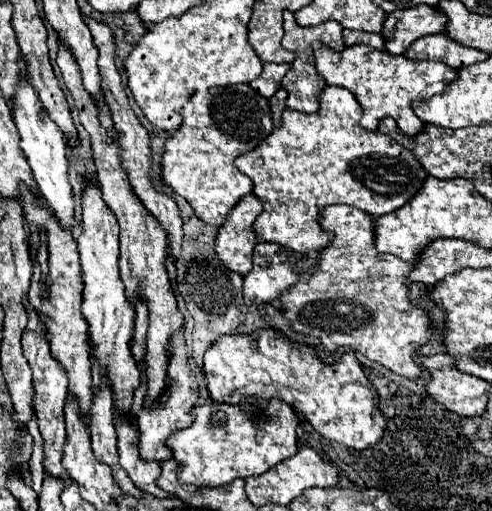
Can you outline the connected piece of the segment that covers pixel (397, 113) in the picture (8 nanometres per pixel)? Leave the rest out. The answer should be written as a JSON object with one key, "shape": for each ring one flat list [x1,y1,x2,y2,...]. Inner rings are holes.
{"shape":[[313,41,315,69,317,75,327,85,339,85,349,89,363,109,363,117,359,121,367,131,377,131,377,123,383,117,393,117,397,121,397,129,409,137,415,137,423,129,423,121,413,113,413,101,425,101,445,89,455,77,457,71,437,63,437,61,411,61,403,55,389,55,385,51,371,49,367,45,349,45,343,51,333,51,323,43]]}

